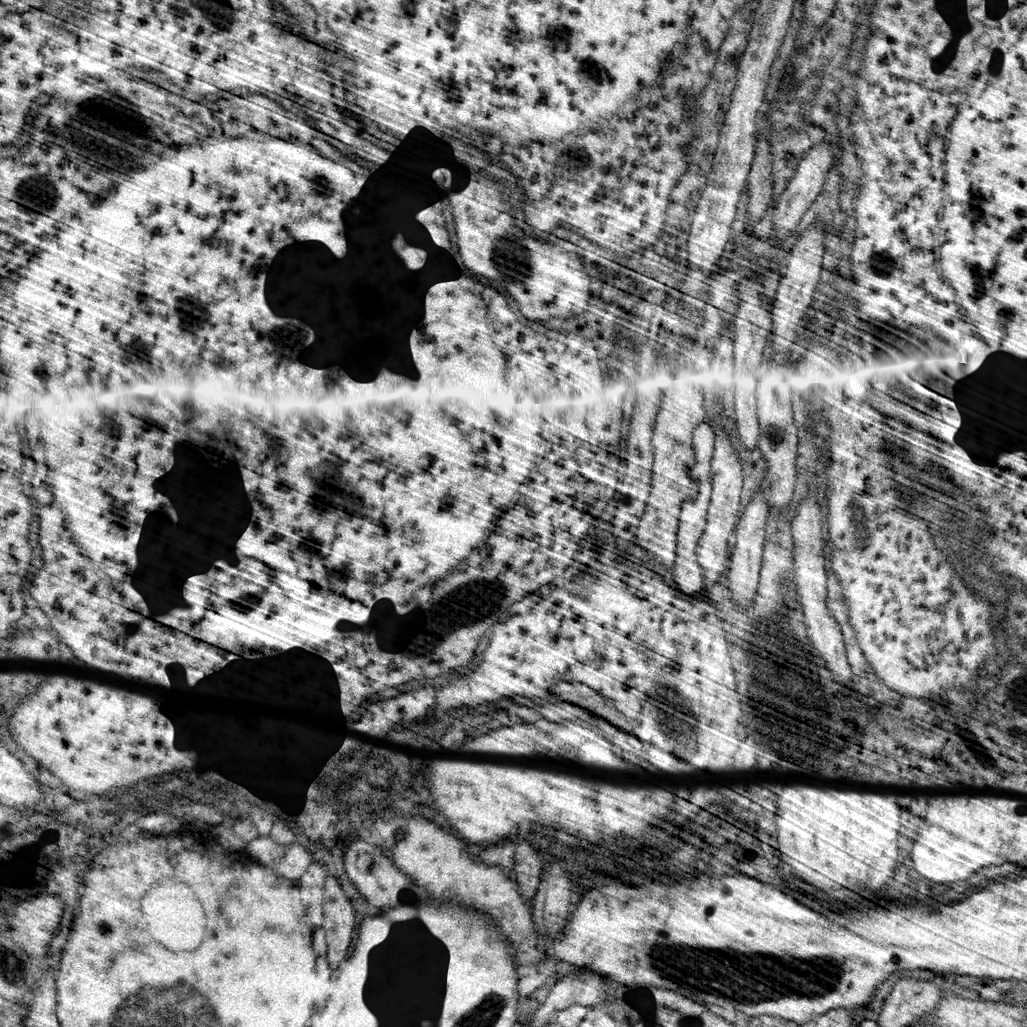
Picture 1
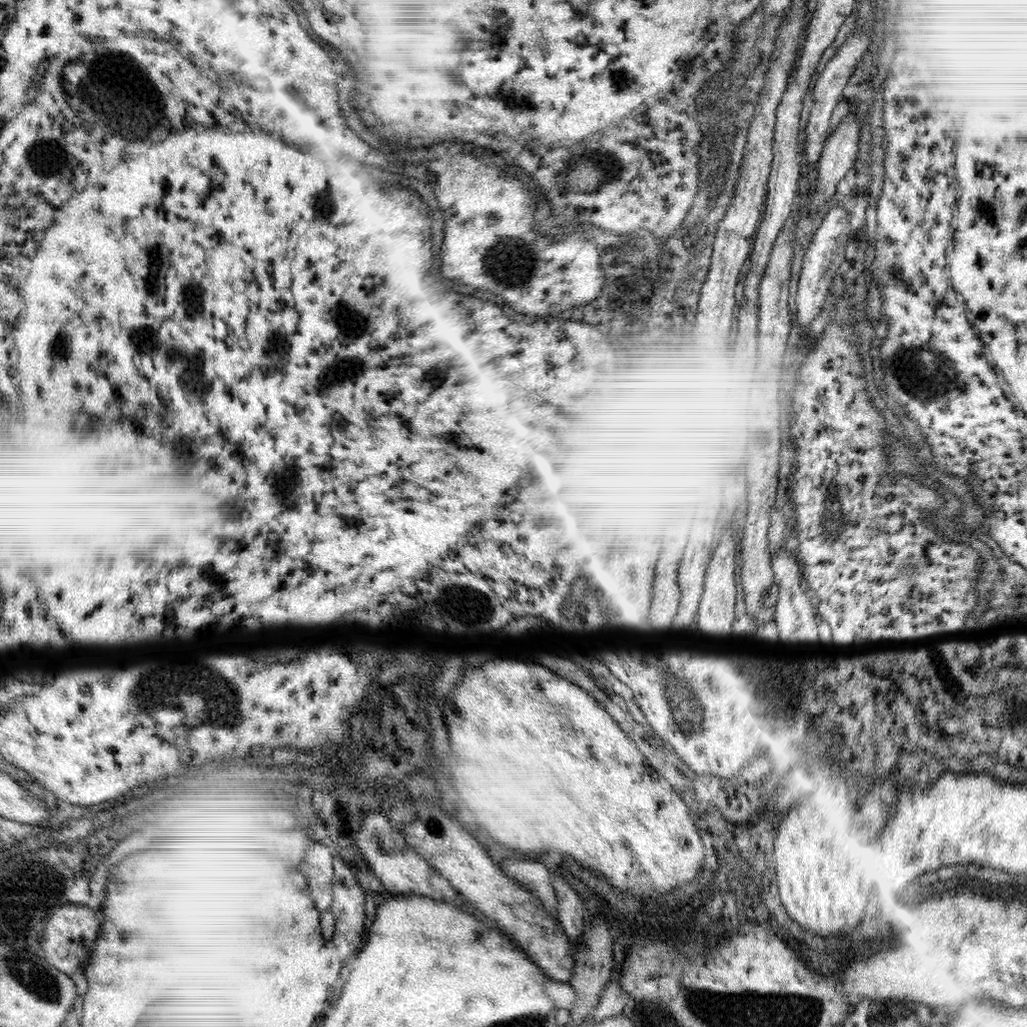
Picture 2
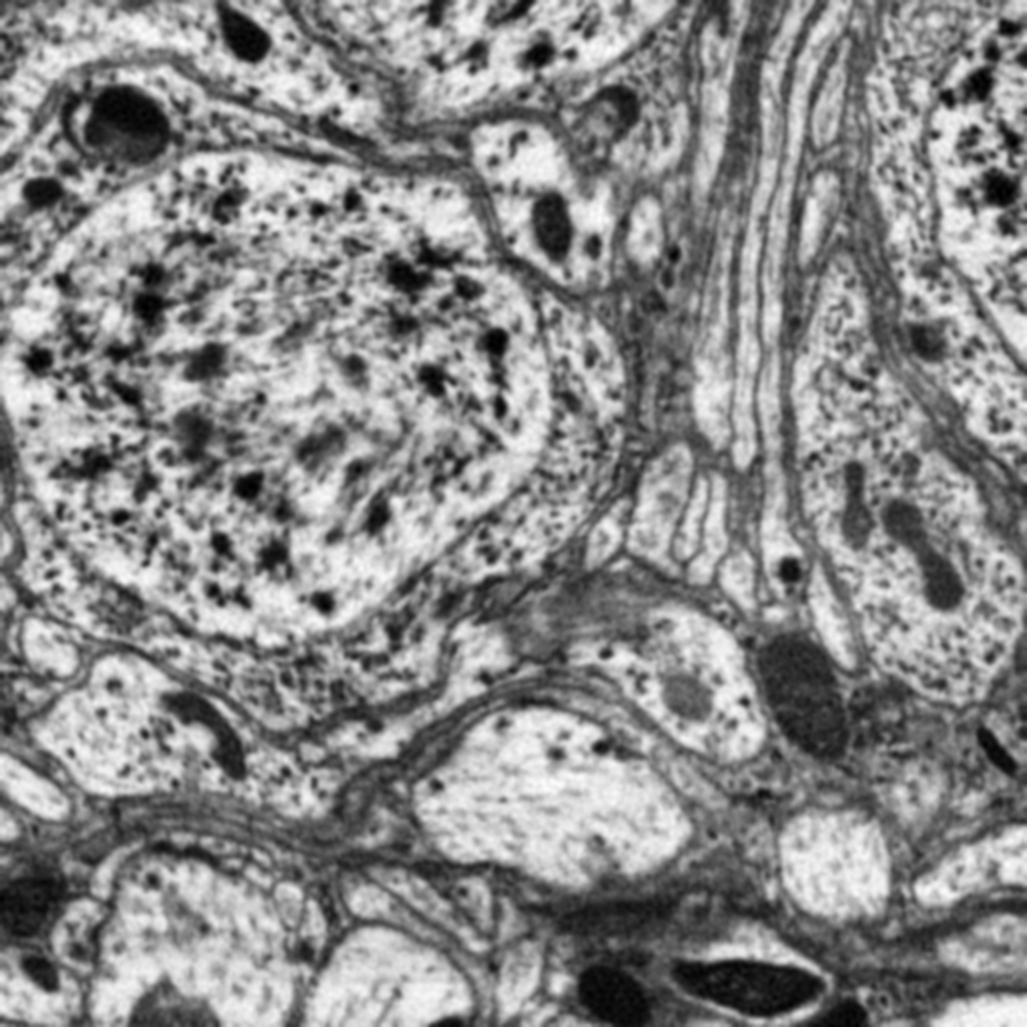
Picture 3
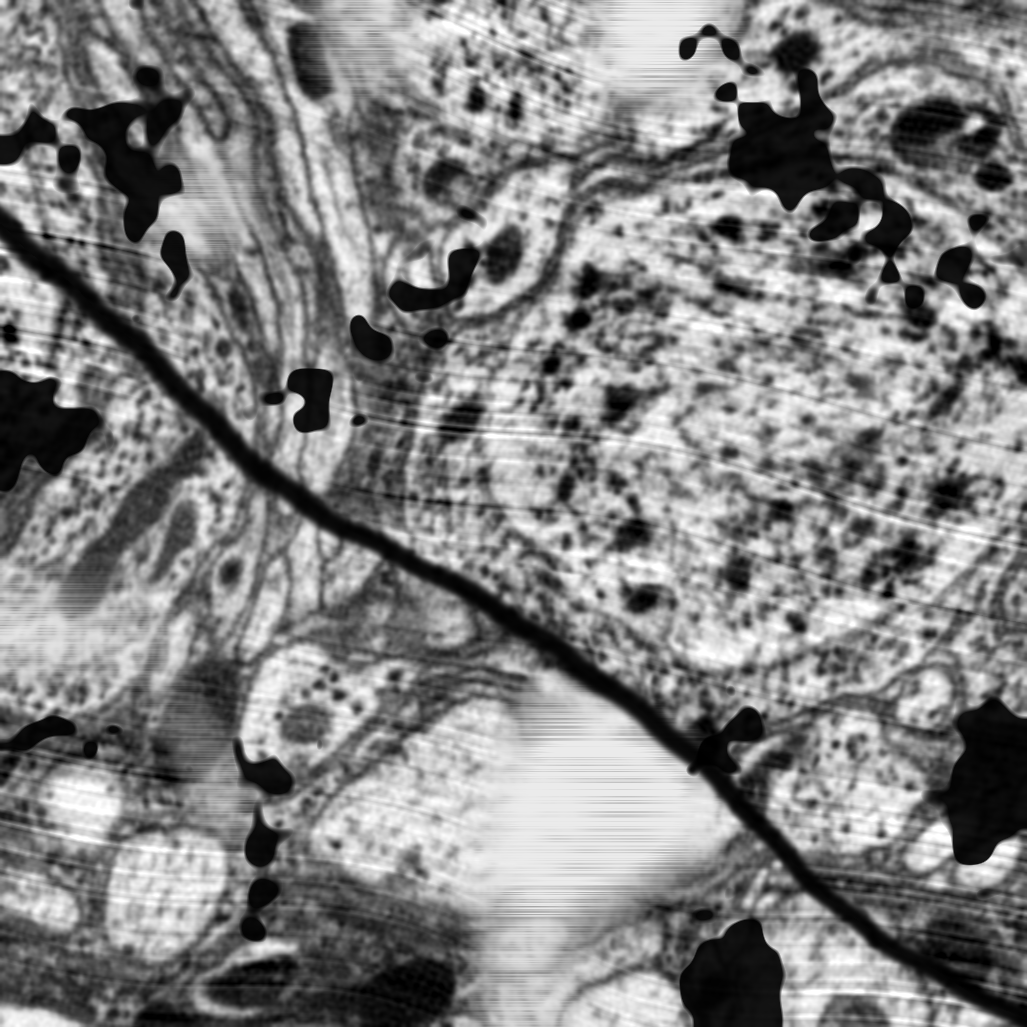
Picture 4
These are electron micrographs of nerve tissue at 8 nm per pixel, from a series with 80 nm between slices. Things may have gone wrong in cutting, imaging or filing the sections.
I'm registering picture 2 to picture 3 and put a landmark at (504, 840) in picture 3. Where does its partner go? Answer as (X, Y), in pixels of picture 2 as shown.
(559, 836)

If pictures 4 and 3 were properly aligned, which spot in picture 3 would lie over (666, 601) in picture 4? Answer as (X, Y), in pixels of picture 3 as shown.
(299, 598)

